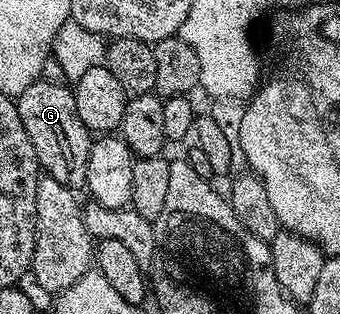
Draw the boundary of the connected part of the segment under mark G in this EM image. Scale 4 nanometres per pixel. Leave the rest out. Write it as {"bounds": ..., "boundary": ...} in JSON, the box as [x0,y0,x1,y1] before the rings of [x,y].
{"bounds":[17,78,93,190],"boundary":[[[40,78],[33,86],[29,86],[29,90],[25,90],[17,97],[17,103],[21,122],[25,126],[25,134],[29,134],[29,142],[33,142],[33,150],[39,159],[40,169],[72,190],[78,189],[78,184],[79,187],[86,185],[87,163],[89,162],[89,150],[93,143],[93,133],[85,126],[85,122],[81,122],[81,114],[77,114],[74,91],[66,83],[55,83]]]}

